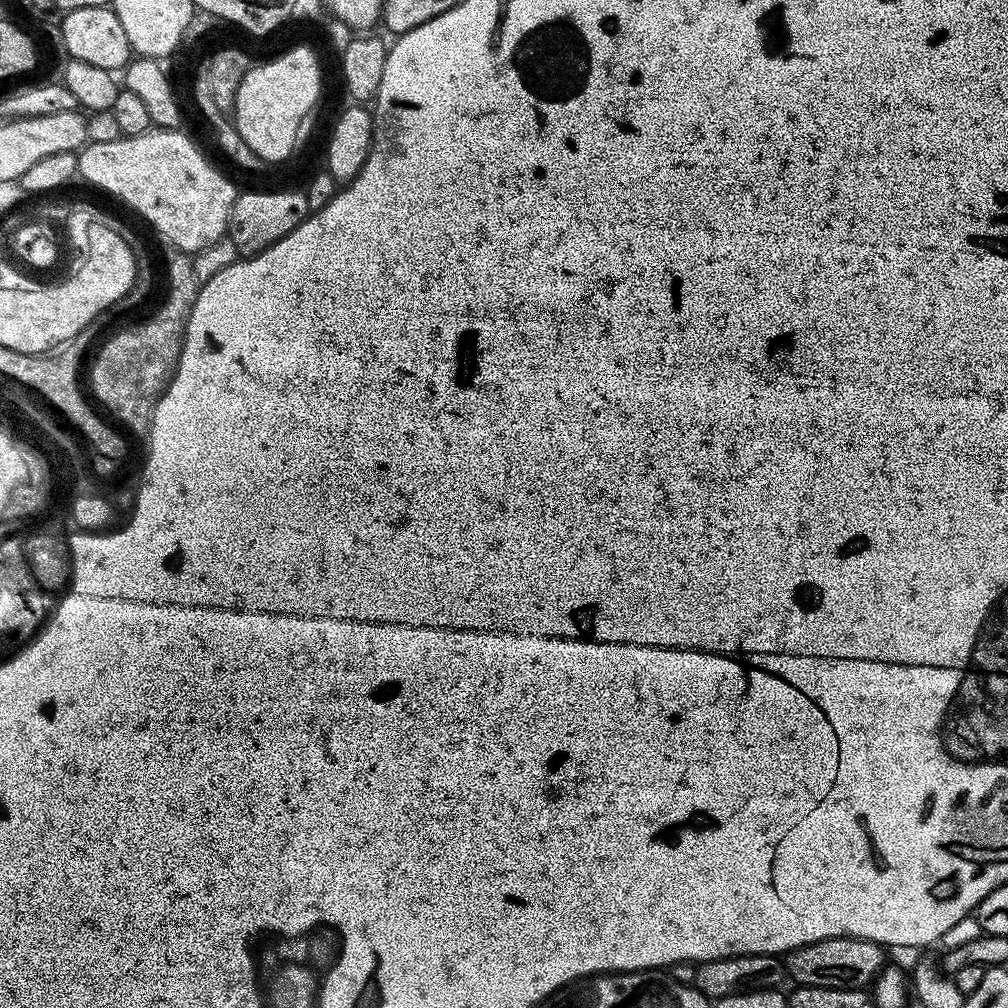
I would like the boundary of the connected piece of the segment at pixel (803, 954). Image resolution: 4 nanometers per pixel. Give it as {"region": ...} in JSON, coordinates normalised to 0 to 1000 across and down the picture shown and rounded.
{"region":[[[828,929],[822,933],[813,933],[800,938],[792,938],[788,942],[777,945],[778,963],[787,977],[819,978],[820,980],[834,980],[847,982],[860,981],[869,969],[877,963],[878,938],[869,937],[866,933],[856,933],[846,929]]]}

